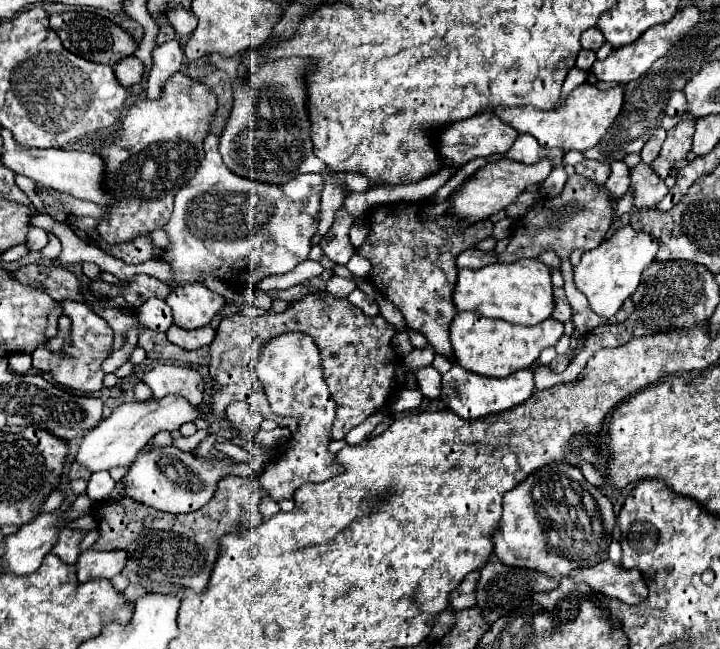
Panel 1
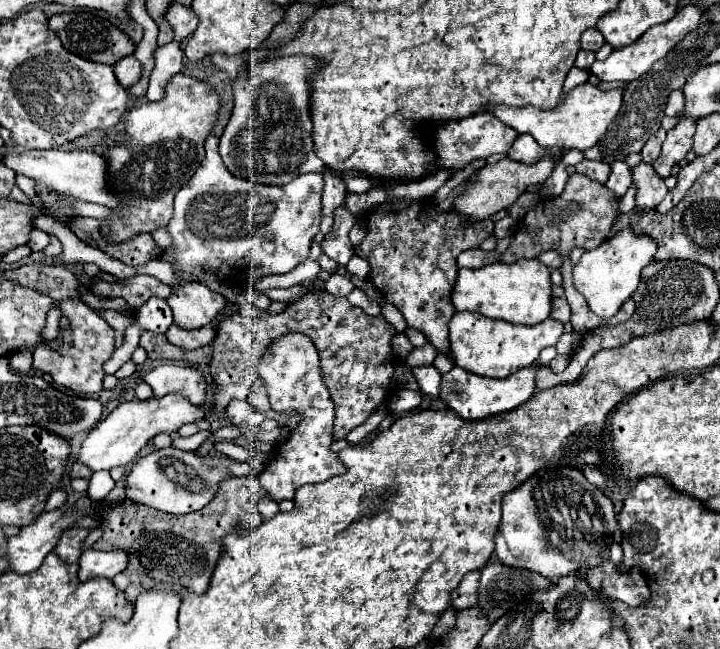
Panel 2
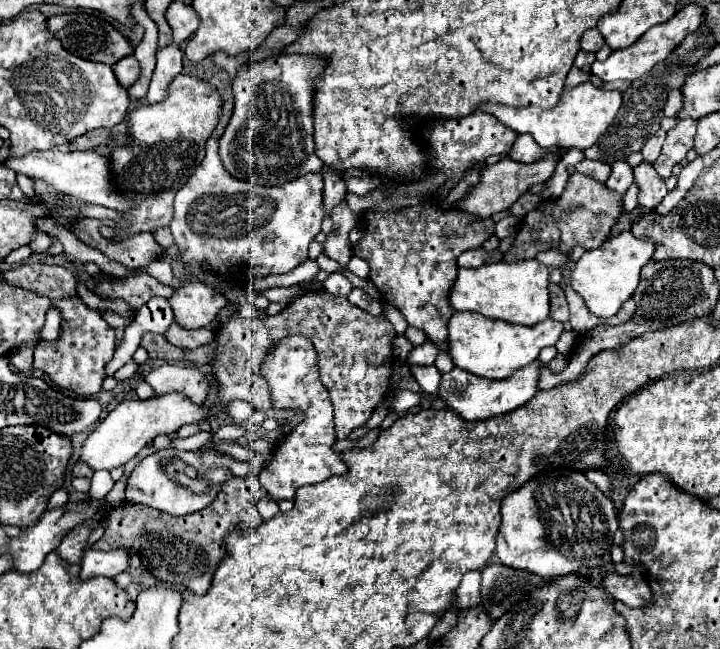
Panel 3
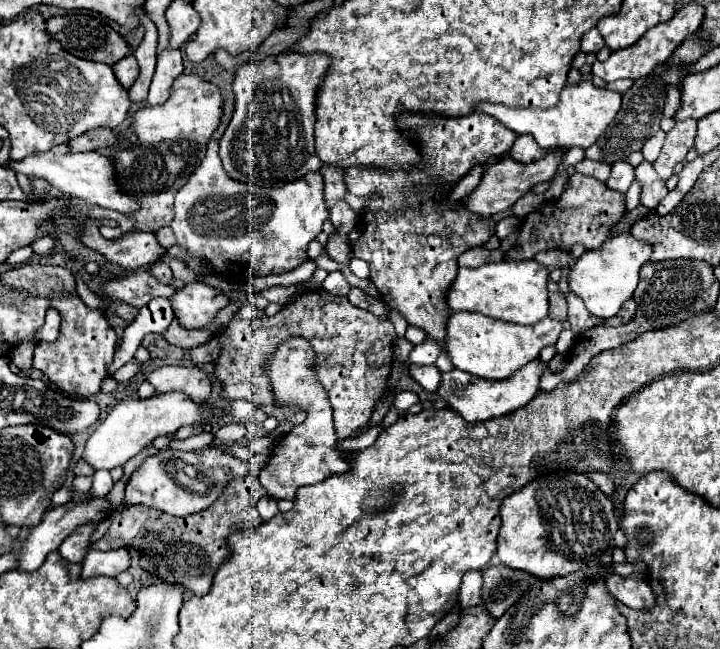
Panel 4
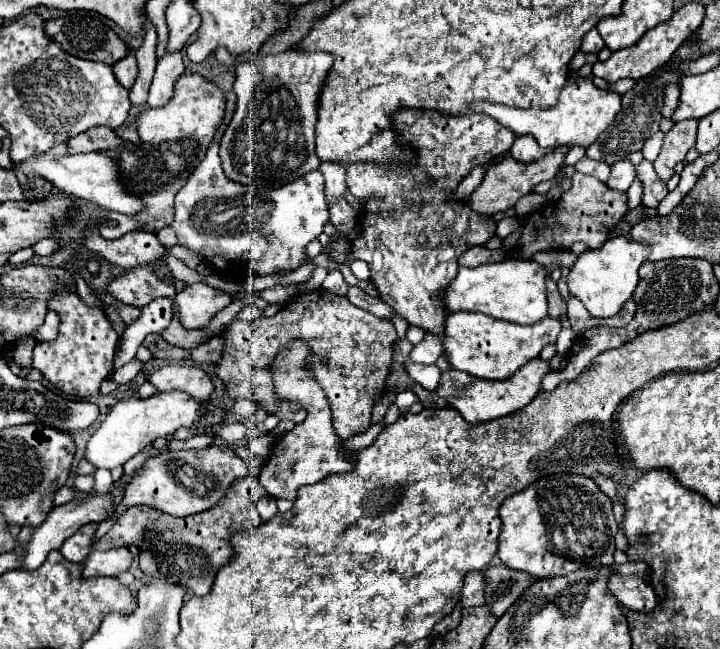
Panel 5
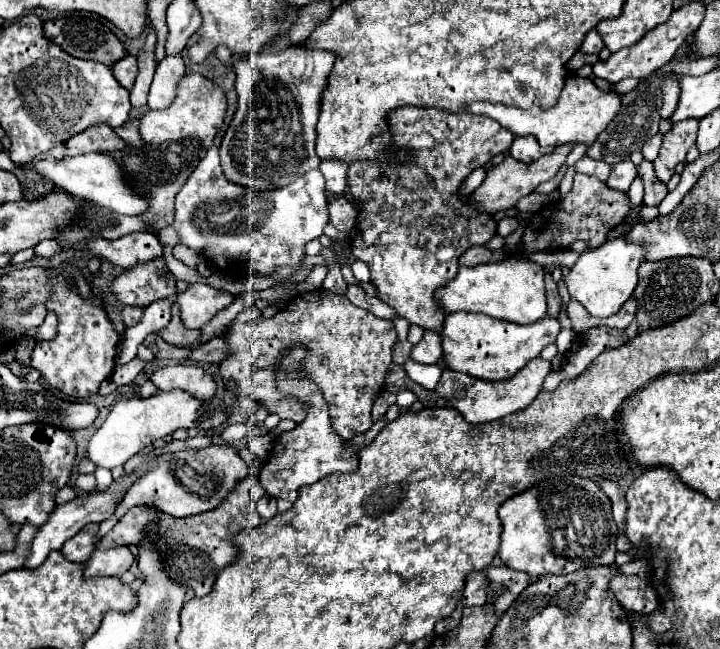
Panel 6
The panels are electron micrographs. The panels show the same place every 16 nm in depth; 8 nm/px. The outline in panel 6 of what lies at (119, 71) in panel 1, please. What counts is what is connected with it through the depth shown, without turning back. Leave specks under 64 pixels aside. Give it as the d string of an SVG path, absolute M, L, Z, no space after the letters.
M124 56L122 60L118 60L116 64L110 66L112 72L114 72L114 78L126 88L130 90L134 80L136 80L136 74L138 74L138 62L134 56Z

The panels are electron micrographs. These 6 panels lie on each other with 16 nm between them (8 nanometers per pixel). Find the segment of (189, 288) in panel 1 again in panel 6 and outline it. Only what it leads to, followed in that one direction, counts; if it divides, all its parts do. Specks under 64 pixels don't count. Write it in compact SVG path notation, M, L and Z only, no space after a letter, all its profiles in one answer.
M192 284L190 290L178 294L180 318L186 328L202 328L208 320L212 320L222 308L230 306L234 296L224 290L216 290L208 284Z

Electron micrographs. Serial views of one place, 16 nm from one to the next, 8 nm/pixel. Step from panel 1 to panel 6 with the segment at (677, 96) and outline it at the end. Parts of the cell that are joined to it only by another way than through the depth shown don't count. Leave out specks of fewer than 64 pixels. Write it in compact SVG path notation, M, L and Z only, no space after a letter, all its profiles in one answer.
M676 78L672 80L664 80L662 84L662 108L660 108L660 116L662 118L670 118L672 112L678 106L678 96L680 96L680 84Z

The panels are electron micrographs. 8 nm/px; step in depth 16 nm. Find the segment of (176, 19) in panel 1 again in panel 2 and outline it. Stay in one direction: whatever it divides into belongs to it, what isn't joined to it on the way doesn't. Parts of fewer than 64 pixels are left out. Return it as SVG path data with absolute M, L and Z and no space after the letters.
M172 4L172 8L166 10L166 20L174 30L174 42L178 44L198 28L198 16L184 4Z

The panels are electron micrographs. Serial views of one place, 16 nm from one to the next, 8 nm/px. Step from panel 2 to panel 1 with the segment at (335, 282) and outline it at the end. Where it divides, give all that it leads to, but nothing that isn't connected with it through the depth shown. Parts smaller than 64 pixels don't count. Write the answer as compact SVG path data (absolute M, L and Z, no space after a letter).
M336 274L326 282L326 290L334 296L340 296L340 298L346 298L348 292L352 292L352 288L356 288L356 284L352 280L336 276Z

